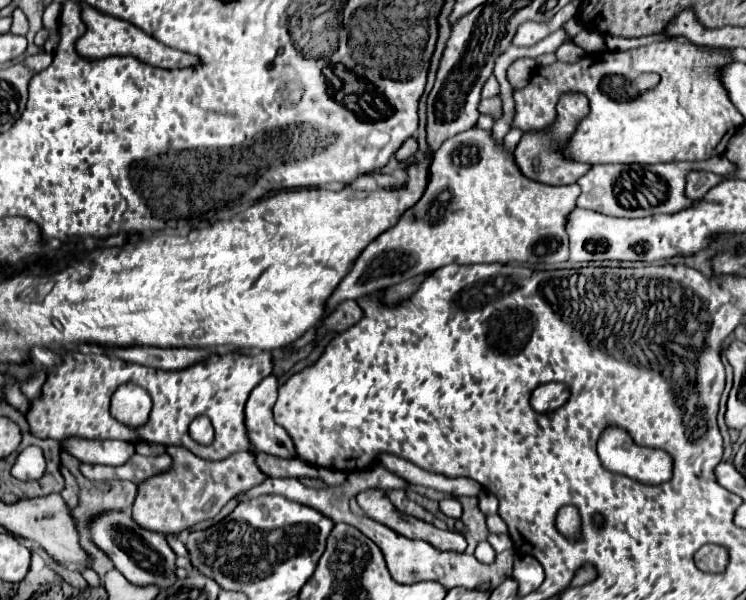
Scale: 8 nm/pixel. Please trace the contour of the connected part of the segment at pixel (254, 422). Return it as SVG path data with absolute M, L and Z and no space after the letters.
M273 374L253 388L245 406L245 426L257 452L265 452L279 458L293 458L295 444L291 436L273 420L277 388L279 384Z

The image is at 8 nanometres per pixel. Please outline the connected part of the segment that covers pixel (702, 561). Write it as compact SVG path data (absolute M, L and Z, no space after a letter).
M707 544L705 548L701 548L697 552L695 564L697 564L697 568L701 568L705 572L723 572L725 564L727 564L727 552L721 546Z

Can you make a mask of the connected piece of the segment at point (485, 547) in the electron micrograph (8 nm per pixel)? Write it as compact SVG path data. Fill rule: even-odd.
M481 542L479 546L477 546L477 550L475 550L475 558L479 560L479 562L483 562L483 564L493 564L495 562L495 550L491 548L491 544L489 542Z

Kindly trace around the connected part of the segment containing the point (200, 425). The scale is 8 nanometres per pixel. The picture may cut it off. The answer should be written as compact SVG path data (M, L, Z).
M205 415L195 418L191 422L191 436L193 436L193 440L197 440L201 444L211 444L213 442L213 426L211 426L211 420Z

